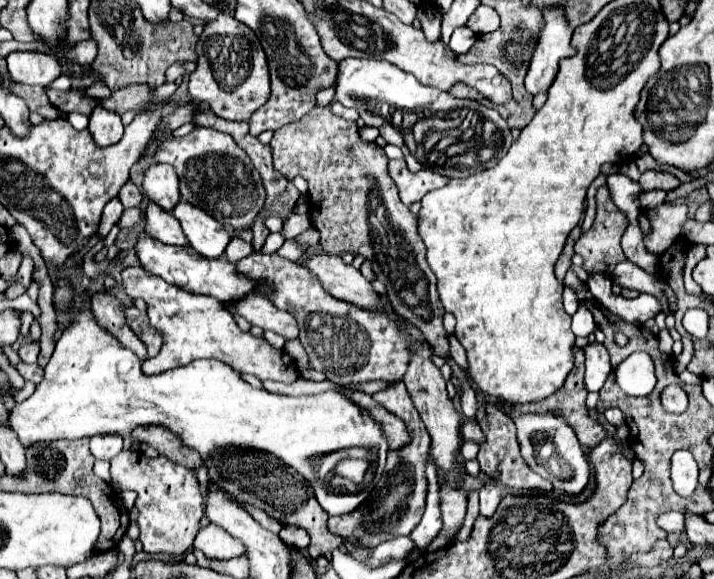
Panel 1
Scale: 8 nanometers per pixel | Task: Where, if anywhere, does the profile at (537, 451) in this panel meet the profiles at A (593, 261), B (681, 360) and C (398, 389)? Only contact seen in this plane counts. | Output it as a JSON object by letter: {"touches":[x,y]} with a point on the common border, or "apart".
{"A":"apart","B":"apart","C":"apart"}

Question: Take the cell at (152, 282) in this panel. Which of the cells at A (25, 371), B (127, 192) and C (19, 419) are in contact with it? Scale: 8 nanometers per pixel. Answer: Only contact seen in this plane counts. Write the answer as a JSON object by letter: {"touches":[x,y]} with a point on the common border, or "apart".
{"A":"apart","B":"apart","C":{"touches":[188,364]}}

